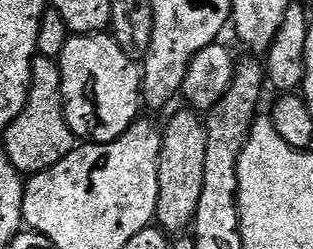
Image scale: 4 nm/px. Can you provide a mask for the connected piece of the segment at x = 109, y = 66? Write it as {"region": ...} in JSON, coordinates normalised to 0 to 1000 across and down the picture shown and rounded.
{"region":[[[351,137],[297,145],[230,141],[208,169],[208,201],[182,245],[201,333],[201,438],[214,462],[214,502],[243,550],[307,578],[361,570],[431,494],[450,438],[450,273],[435,245],[412,237],[399,201],[374,185],[367,149]]]}

